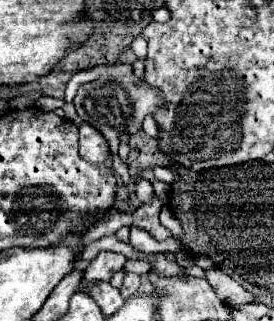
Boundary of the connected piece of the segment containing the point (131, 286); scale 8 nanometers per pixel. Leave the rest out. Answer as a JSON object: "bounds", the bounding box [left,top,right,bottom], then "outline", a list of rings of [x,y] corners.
{"bounds":[121,273,141,299],"outline":[[[127,273],[127,275],[125,275],[125,283],[123,283],[123,287],[121,287],[121,295],[123,295],[125,299],[129,299],[133,293],[137,293],[139,283],[141,283],[139,275],[135,275],[135,273]]]}

